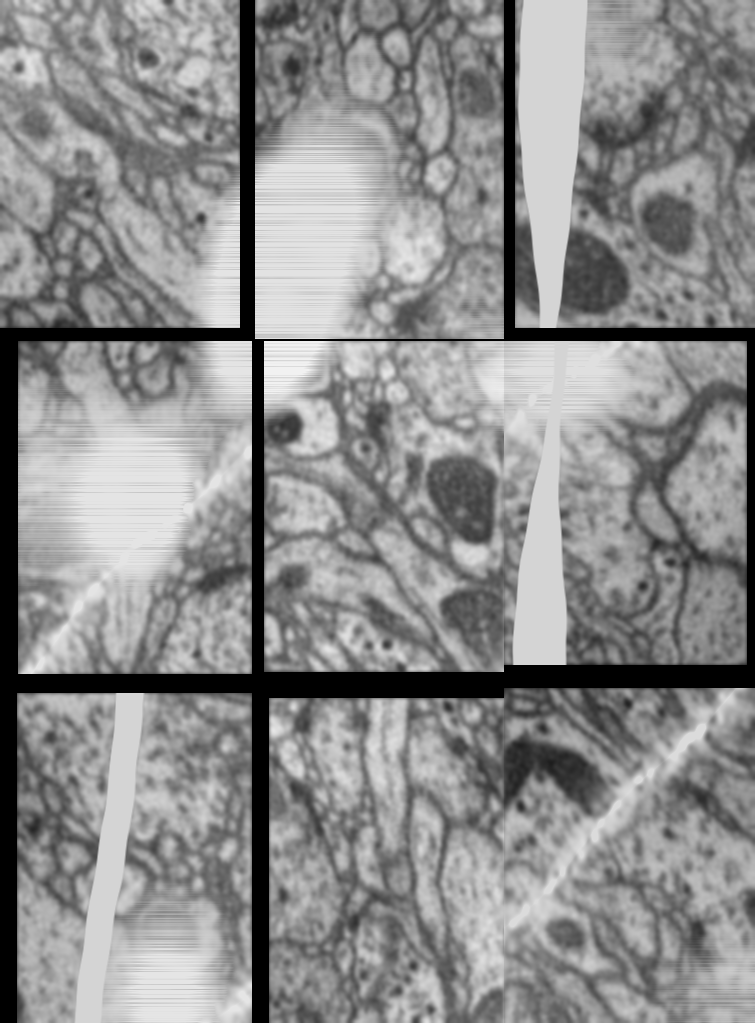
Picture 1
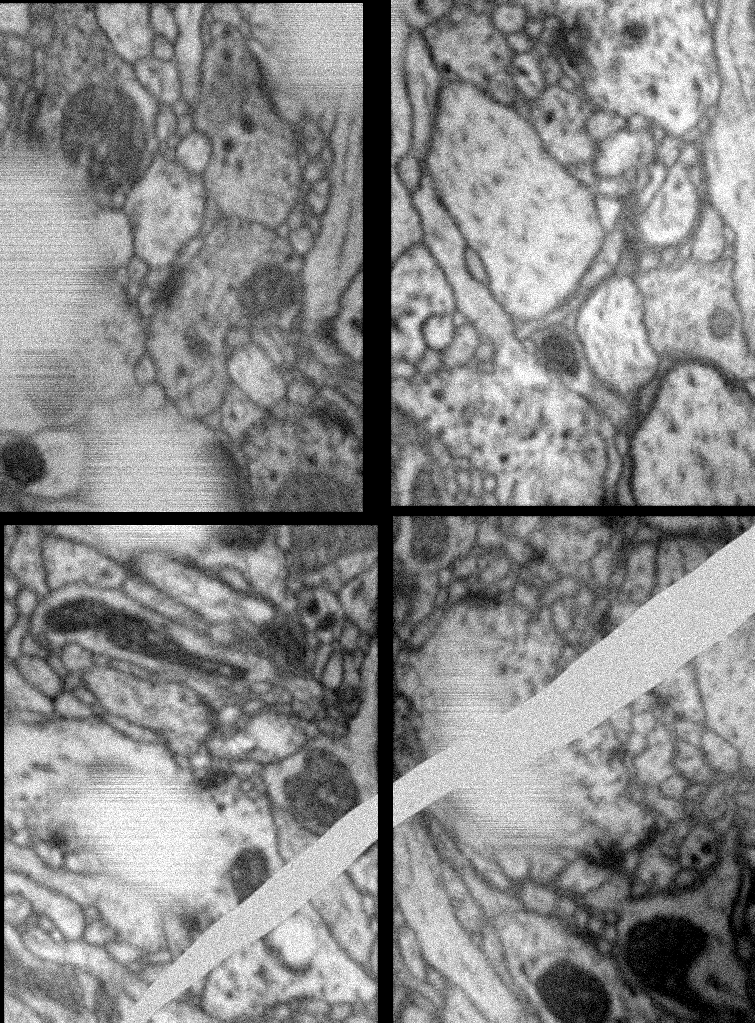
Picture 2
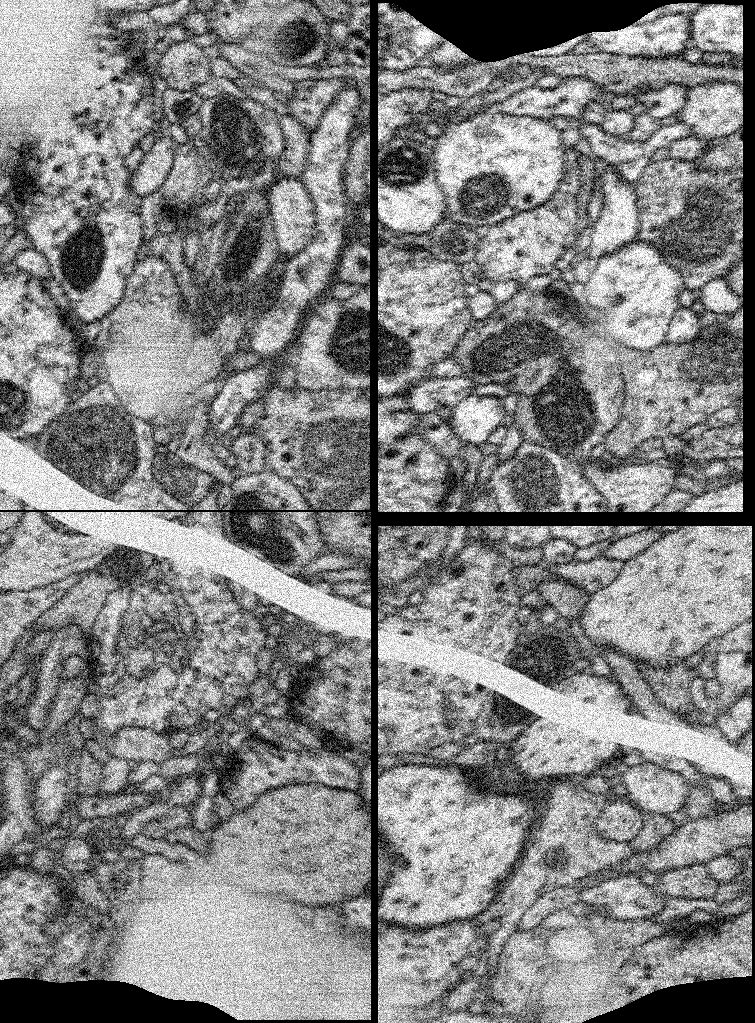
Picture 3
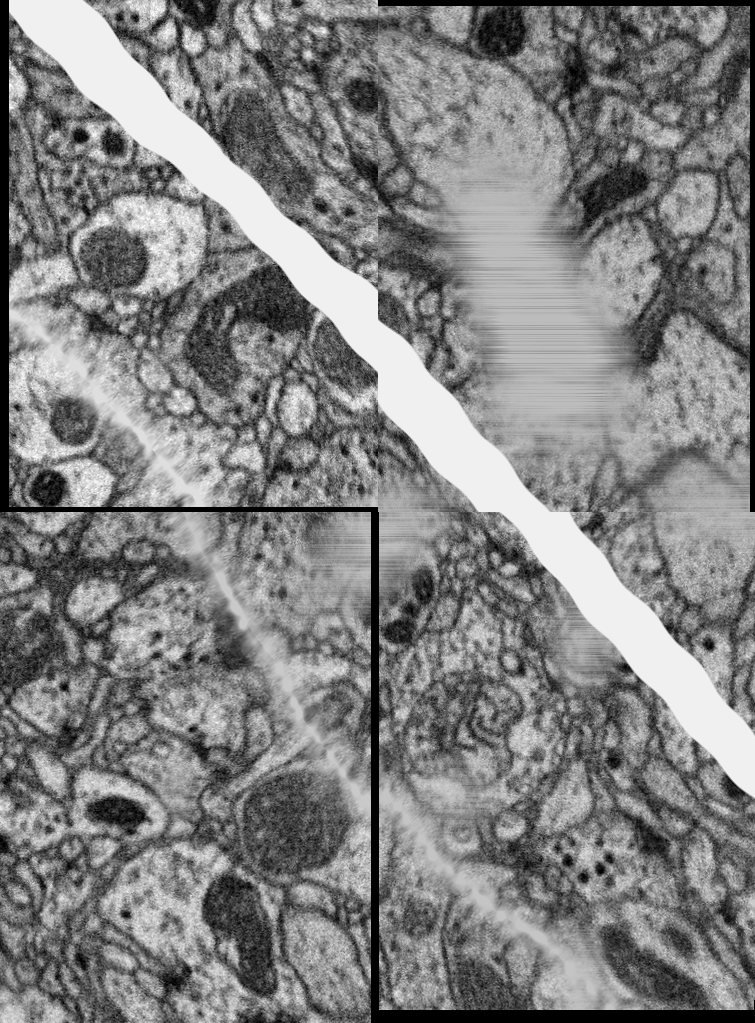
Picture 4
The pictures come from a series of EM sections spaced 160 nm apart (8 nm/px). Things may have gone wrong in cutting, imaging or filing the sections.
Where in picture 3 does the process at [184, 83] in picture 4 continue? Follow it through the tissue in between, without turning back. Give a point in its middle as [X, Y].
[716, 297]

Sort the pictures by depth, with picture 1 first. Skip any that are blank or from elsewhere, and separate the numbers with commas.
1, 2, 3, 4

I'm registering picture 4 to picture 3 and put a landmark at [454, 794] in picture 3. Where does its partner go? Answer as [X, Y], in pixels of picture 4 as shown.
[653, 416]

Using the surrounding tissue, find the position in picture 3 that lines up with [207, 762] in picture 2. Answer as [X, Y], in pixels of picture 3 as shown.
[109, 336]

